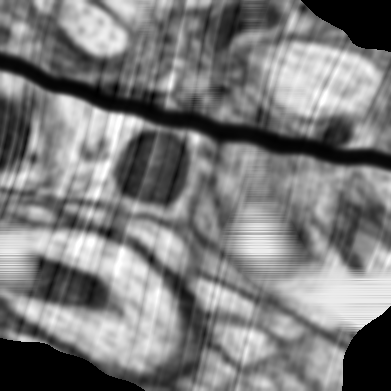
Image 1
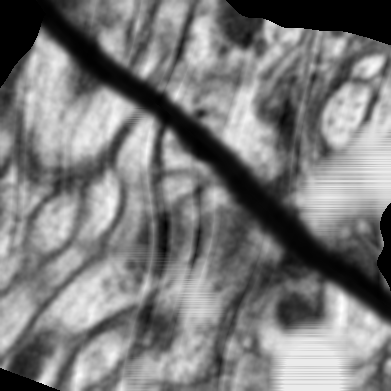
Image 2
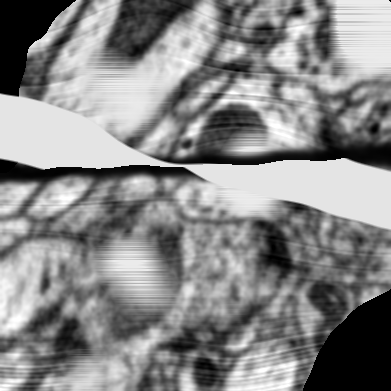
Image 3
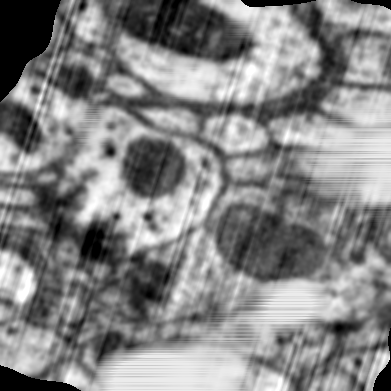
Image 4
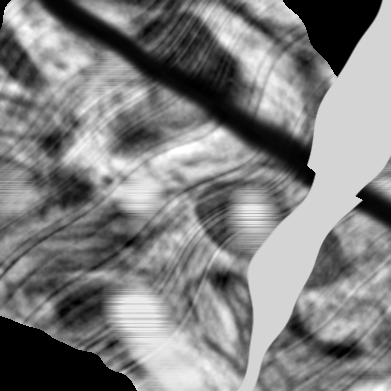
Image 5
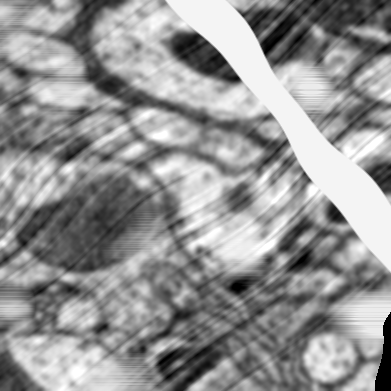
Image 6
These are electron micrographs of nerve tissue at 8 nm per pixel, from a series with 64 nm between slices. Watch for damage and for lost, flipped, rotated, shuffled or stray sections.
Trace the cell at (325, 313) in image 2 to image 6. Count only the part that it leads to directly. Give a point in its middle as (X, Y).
(63, 365)

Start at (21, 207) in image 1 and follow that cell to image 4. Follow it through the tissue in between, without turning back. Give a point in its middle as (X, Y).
(120, 84)

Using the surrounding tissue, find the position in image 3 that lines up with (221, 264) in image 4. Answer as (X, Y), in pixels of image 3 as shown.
(190, 278)

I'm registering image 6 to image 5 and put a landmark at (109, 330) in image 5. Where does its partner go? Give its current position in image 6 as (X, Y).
(151, 384)

